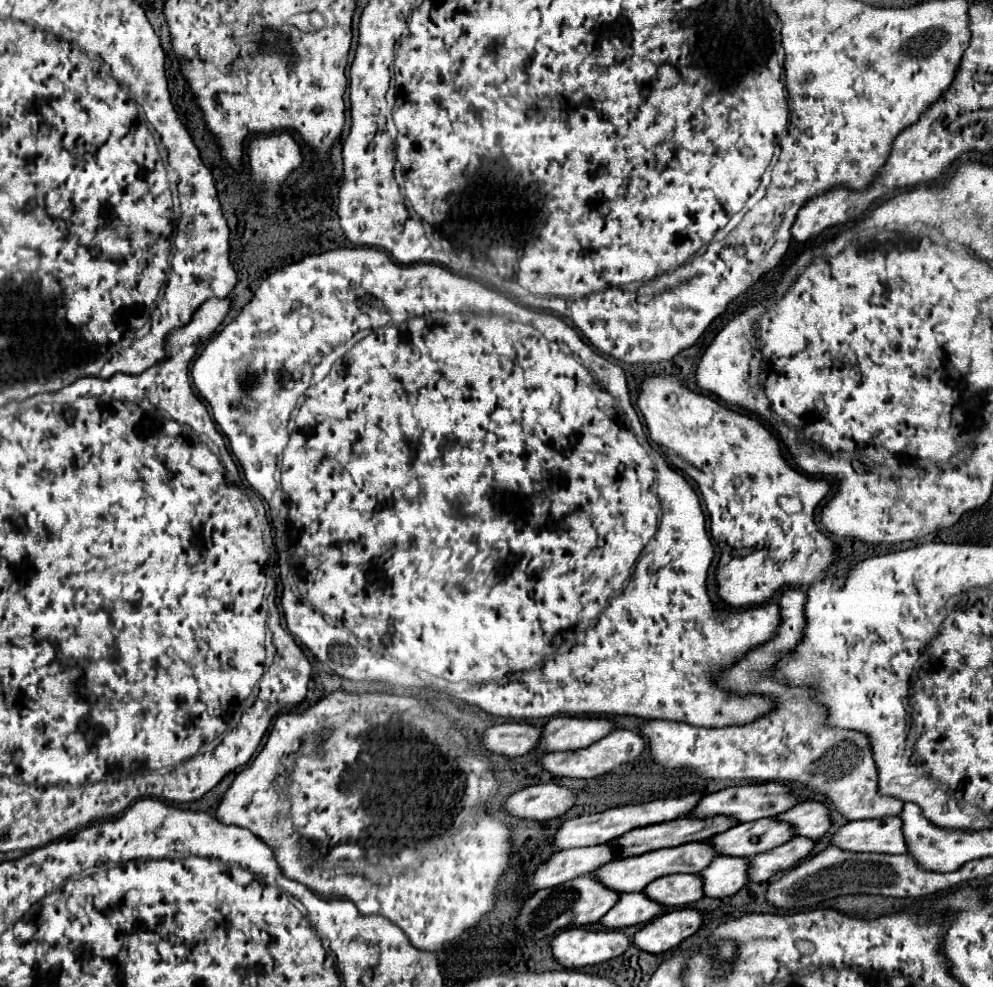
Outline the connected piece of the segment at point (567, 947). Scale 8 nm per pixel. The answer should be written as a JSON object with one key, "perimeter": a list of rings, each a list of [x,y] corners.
{"perimeter":[[[582,926],[564,928],[552,940],[556,962],[564,968],[582,968],[620,956],[630,940],[620,930],[586,930]]]}

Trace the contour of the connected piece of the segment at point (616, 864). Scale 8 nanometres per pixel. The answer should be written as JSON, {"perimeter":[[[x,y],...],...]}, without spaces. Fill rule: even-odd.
{"perimeter":[[[688,842],[688,844],[676,846],[676,848],[660,848],[660,850],[652,850],[652,852],[640,854],[640,856],[616,858],[614,862],[608,862],[606,866],[598,868],[594,874],[596,876],[600,874],[604,884],[608,884],[610,888],[616,888],[620,894],[624,894],[624,892],[642,892],[656,878],[662,878],[662,876],[668,876],[668,874],[676,874],[676,872],[690,872],[690,874],[702,872],[718,856],[720,854],[708,842]]]}

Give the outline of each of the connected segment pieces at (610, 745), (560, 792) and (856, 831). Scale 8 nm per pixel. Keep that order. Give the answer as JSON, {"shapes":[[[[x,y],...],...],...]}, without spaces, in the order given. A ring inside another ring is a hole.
{"shapes":[[[[614,730],[606,738],[594,742],[584,750],[574,752],[550,752],[542,758],[542,768],[552,772],[554,776],[570,776],[570,778],[596,778],[602,776],[626,762],[634,762],[646,748],[644,738],[632,730]]],[[[534,784],[506,798],[506,810],[520,818],[550,820],[576,804],[576,792],[560,784]]],[[[900,816],[848,822],[832,836],[832,844],[850,852],[908,854]]]]}

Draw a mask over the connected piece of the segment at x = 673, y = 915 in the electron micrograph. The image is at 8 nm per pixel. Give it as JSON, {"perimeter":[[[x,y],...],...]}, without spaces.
{"perimeter":[[[676,908],[648,922],[636,936],[634,946],[660,954],[678,946],[684,938],[696,934],[704,924],[704,912],[698,908]]]}

